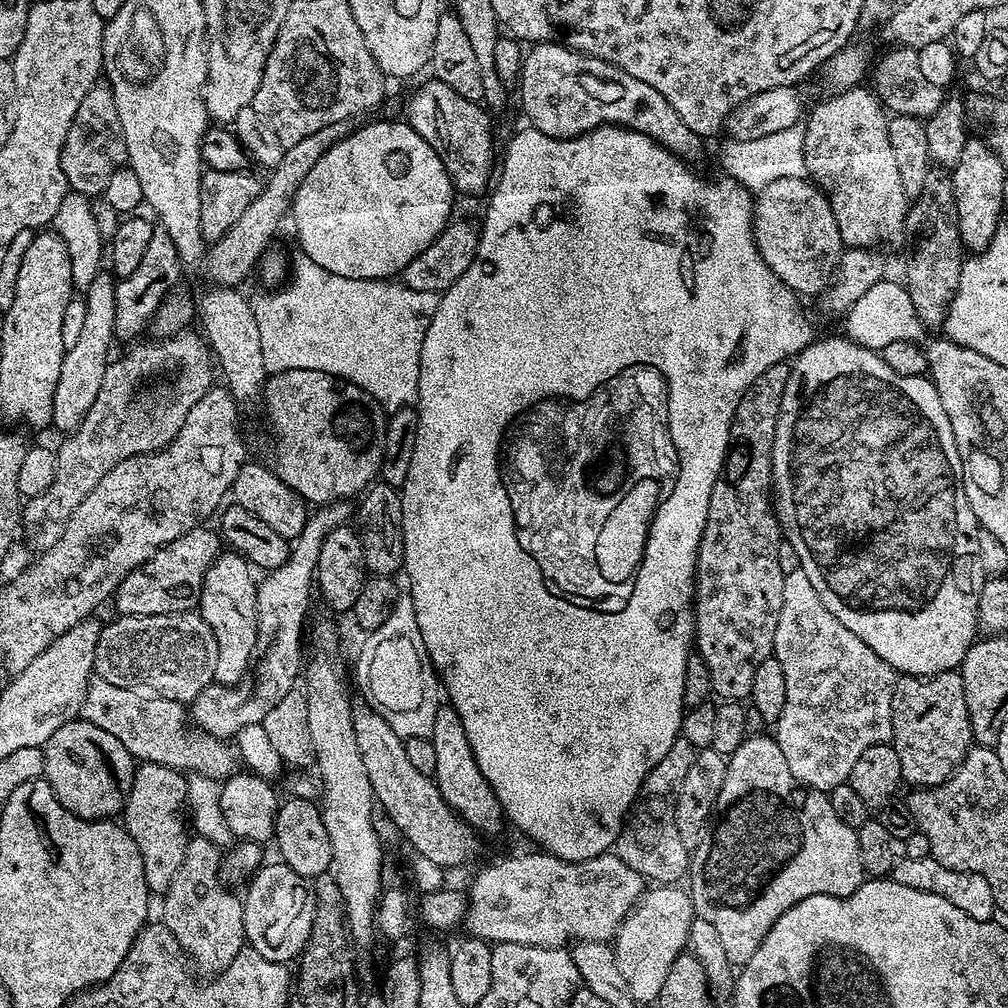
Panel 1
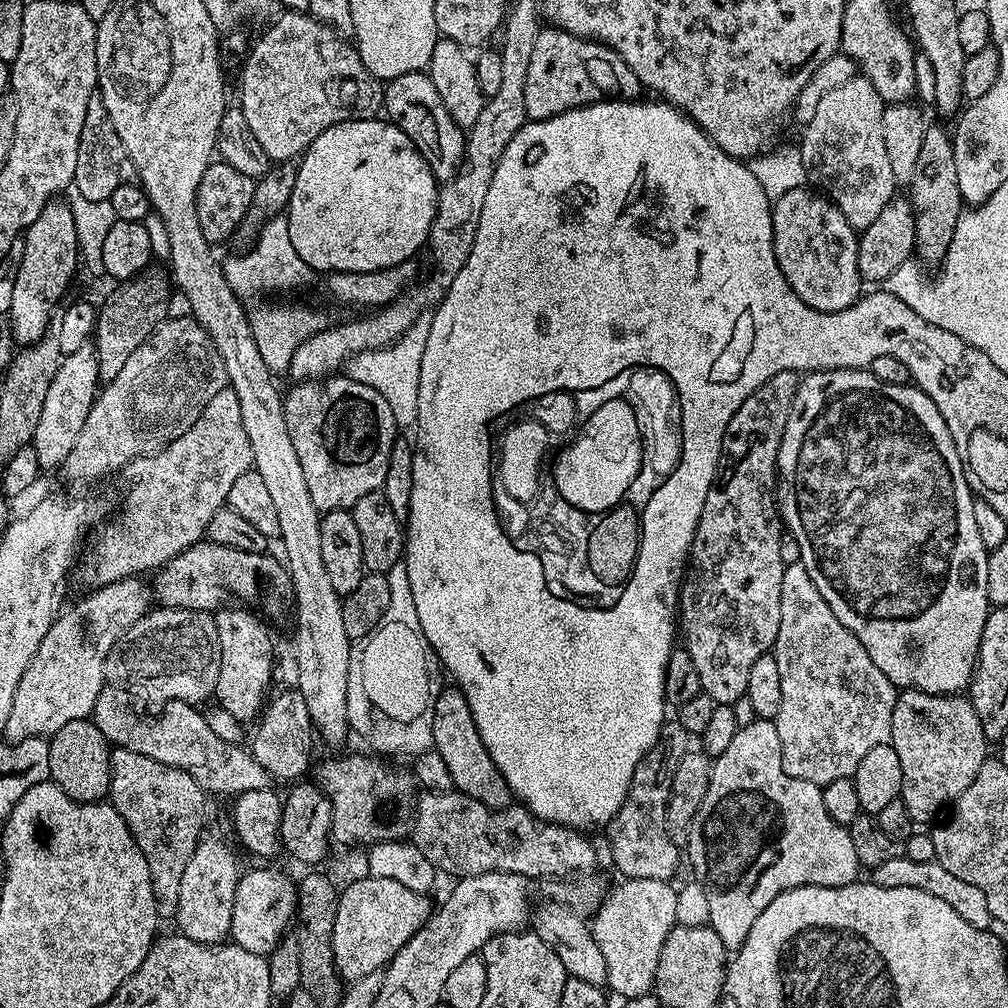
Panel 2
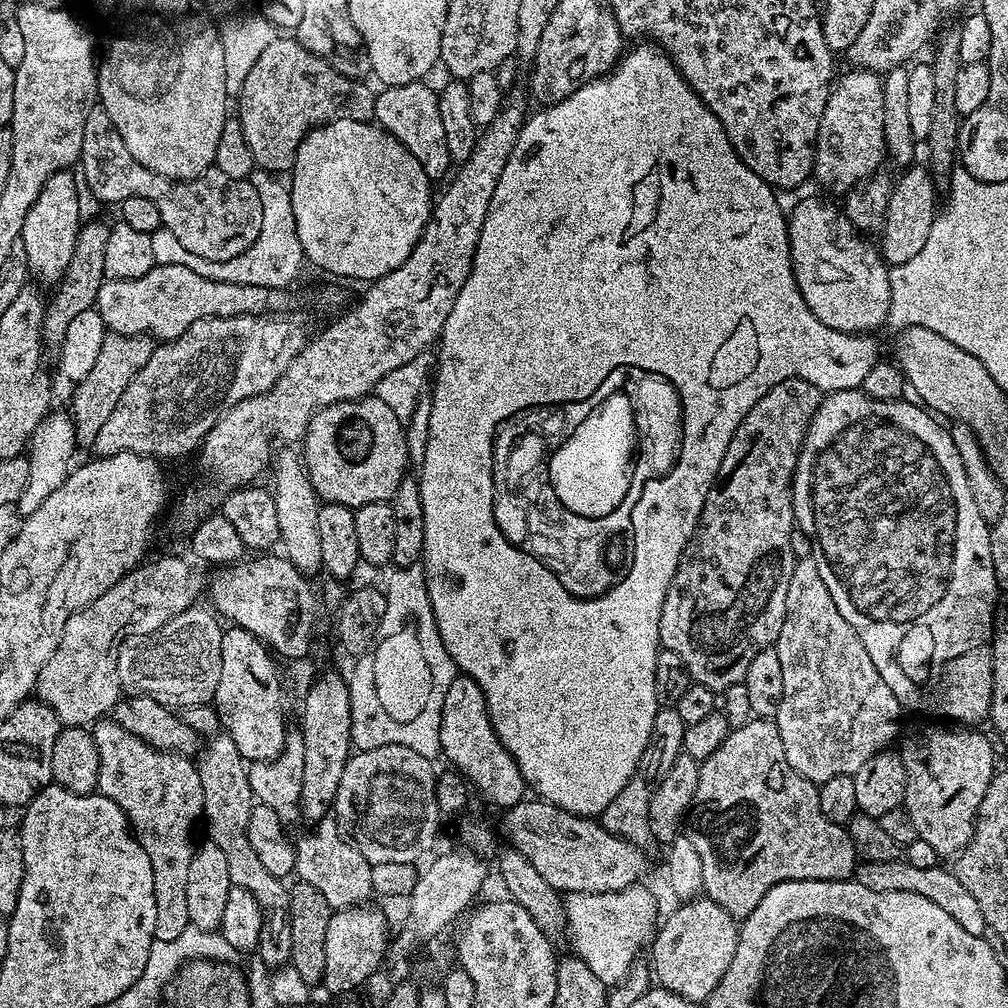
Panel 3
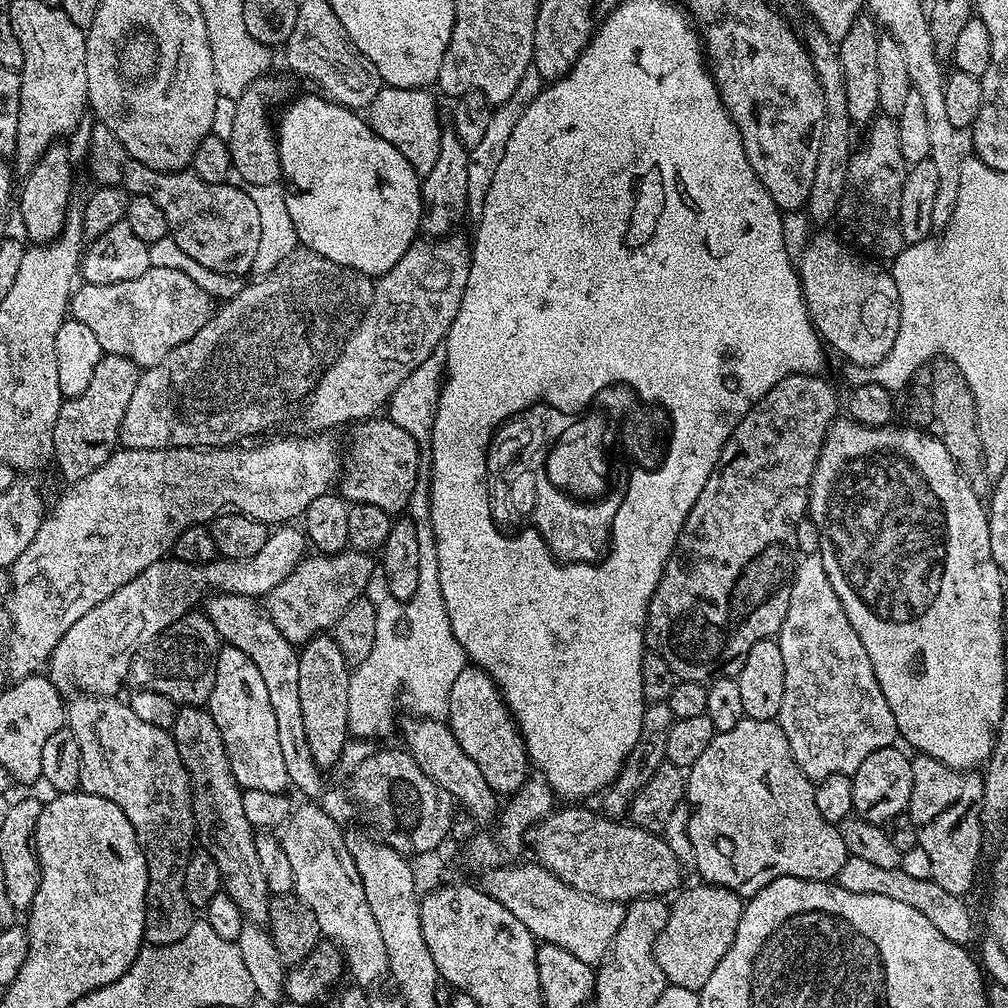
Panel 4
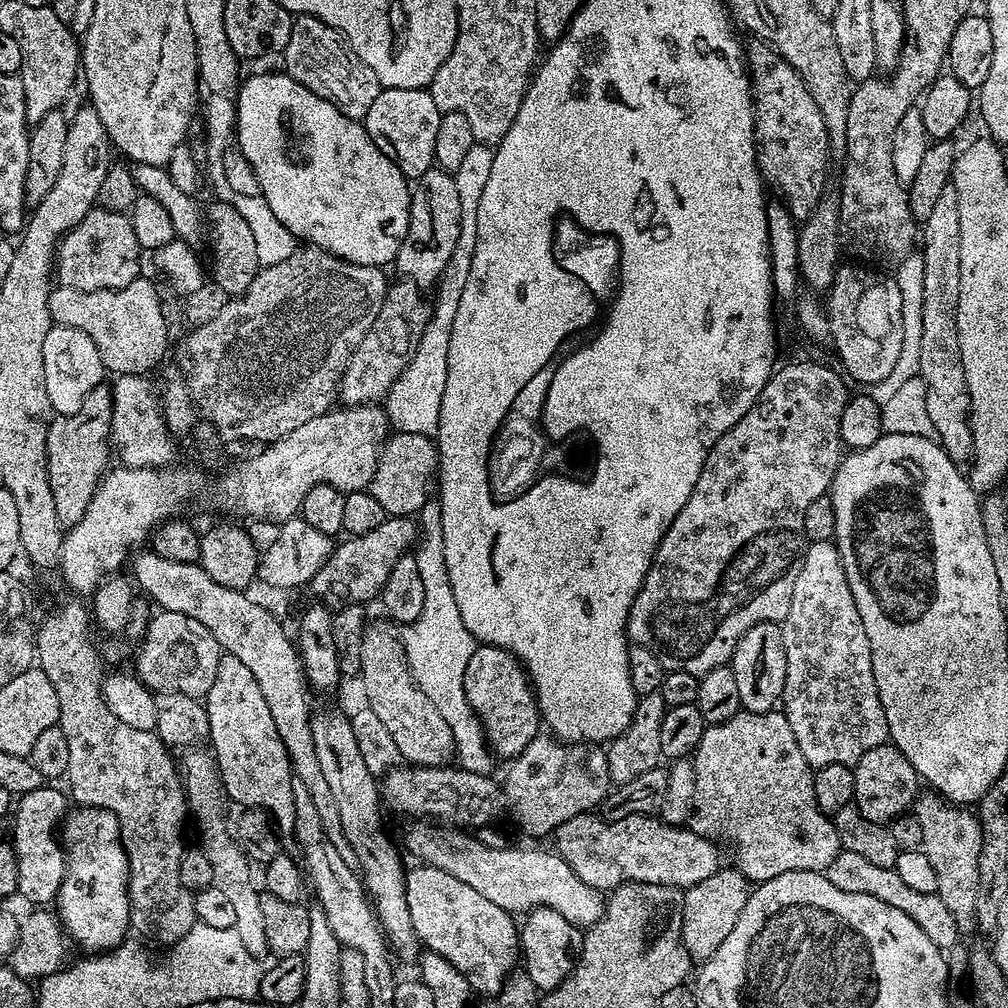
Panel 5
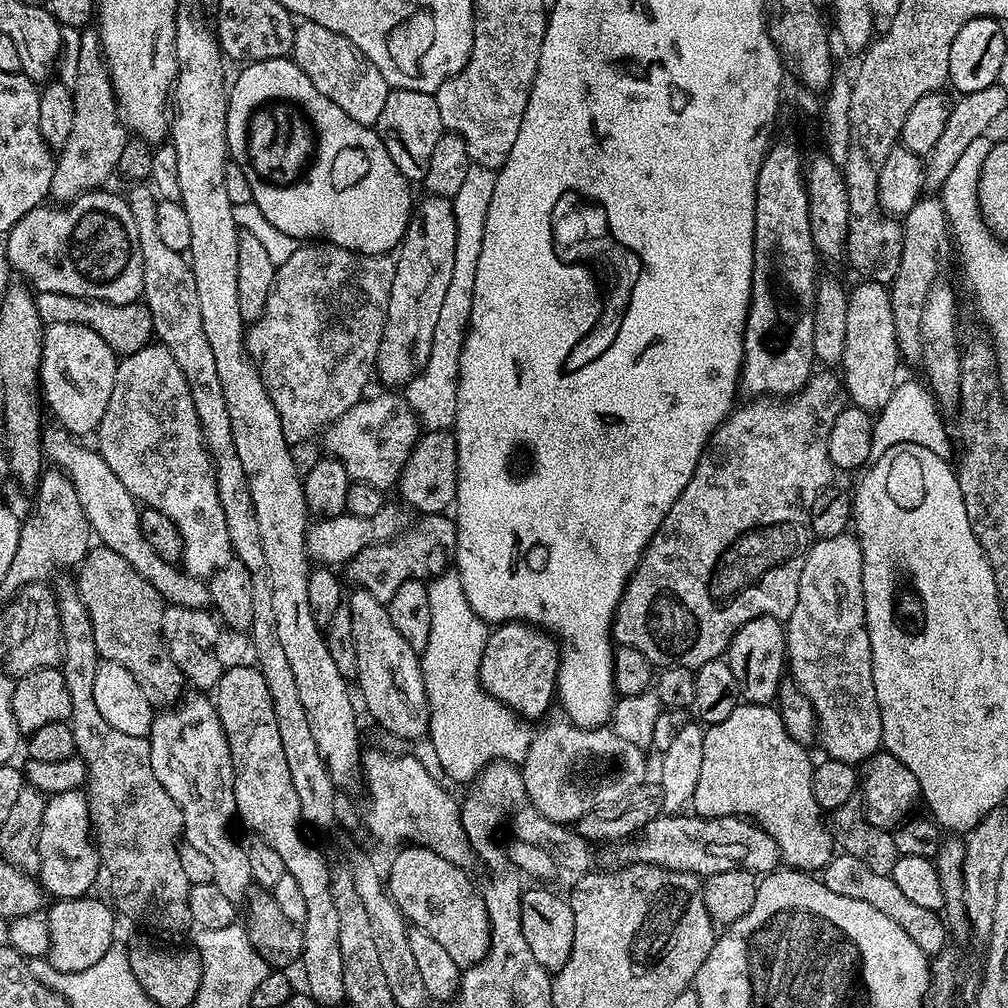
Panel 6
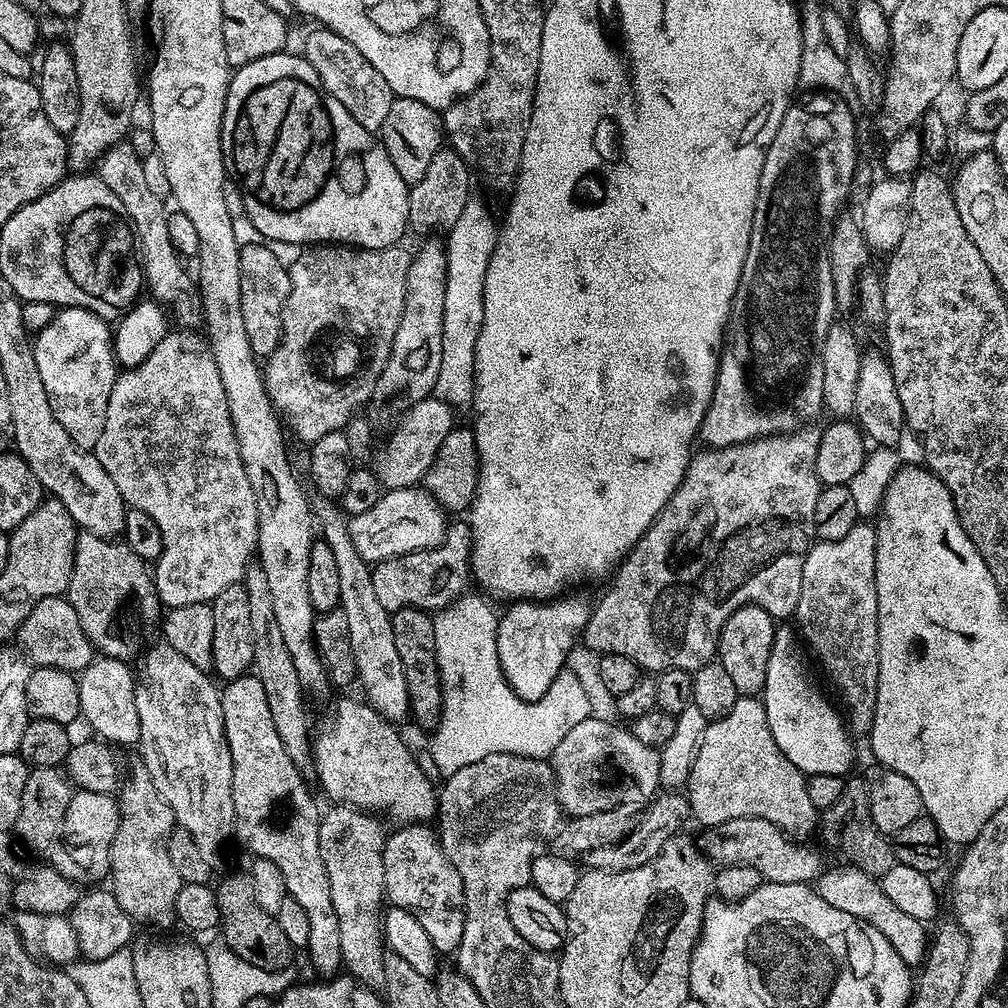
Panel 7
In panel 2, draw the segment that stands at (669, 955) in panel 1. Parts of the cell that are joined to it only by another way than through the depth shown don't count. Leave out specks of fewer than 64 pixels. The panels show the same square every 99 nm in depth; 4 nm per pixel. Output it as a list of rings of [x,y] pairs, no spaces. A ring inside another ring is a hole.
[[[625,879],[605,895],[591,917],[590,927],[602,958],[606,958],[607,987],[624,1000],[633,1000],[653,991],[658,970],[658,954],[666,934],[676,927],[676,888],[667,880]]]

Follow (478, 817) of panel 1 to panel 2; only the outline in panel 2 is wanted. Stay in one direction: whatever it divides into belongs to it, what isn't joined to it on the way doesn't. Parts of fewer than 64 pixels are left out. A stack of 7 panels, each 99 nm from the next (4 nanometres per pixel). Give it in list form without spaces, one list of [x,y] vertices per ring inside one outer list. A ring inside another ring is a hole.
[[[455,686],[441,687],[432,704],[434,722],[432,723],[431,747],[442,756],[450,770],[451,787],[457,792],[474,798],[487,808],[507,808],[514,797],[506,778],[502,778],[502,770],[494,766],[494,758],[486,750],[482,742],[482,734],[478,734],[478,726],[474,726],[474,714],[470,714],[470,706],[466,702],[466,694]]]

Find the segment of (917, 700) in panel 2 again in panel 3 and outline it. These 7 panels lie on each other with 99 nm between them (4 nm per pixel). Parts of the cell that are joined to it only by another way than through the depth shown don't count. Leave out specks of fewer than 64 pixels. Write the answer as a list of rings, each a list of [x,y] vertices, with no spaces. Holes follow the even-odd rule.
[[[928,722],[921,728],[912,728],[903,736],[898,744],[902,758],[902,766],[906,766],[906,794],[903,808],[910,814],[910,822],[914,822],[914,830],[918,839],[927,842],[937,854],[937,857],[955,858],[970,842],[976,829],[976,810],[986,794],[986,786],[990,786],[993,776],[998,771],[996,752],[992,744],[983,736],[968,726],[945,726],[940,722]]]

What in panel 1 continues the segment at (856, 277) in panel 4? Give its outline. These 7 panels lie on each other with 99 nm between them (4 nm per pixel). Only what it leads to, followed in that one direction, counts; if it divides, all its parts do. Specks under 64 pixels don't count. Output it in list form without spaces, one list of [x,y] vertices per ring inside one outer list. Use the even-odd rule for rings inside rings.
[[[778,178],[778,182],[770,182],[770,186],[755,193],[752,225],[752,236],[756,239],[756,245],[766,266],[770,266],[770,270],[774,270],[774,274],[778,274],[781,282],[793,292],[801,297],[812,296],[815,292],[823,293],[832,283],[836,265],[840,262],[840,253],[844,251],[846,245],[840,237],[838,222],[834,222],[834,210],[827,196],[812,183],[811,179]]]

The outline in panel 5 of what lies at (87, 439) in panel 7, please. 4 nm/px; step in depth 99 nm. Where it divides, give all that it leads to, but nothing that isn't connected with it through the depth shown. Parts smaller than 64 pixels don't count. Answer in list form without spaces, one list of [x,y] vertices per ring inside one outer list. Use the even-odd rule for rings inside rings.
[[[49,328],[46,342],[42,342],[42,362],[48,401],[52,404],[53,413],[60,416],[72,416],[79,412],[84,399],[95,388],[101,387],[100,379],[106,376],[104,360],[100,357],[98,346],[94,346],[91,338],[77,328]]]

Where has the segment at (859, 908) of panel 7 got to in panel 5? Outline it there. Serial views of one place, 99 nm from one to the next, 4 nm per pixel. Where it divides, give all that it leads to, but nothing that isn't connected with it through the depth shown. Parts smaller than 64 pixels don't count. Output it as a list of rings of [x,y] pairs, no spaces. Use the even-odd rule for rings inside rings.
[[[841,850],[838,858],[834,858],[834,862],[830,862],[830,866],[824,869],[823,874],[831,884],[838,886],[838,890],[846,890],[846,894],[870,894],[874,898],[882,898],[882,902],[890,902],[890,906],[902,910],[902,914],[910,914],[910,918],[914,918],[914,922],[918,922],[918,926],[922,926],[922,930],[926,930],[926,938],[930,938],[930,942],[934,942],[934,946],[945,950],[961,943],[960,927],[956,925],[954,914],[950,914],[946,902],[942,902],[942,898],[935,892],[922,894],[919,890],[906,886],[906,882],[902,882],[902,878],[898,878],[895,868],[874,866],[874,862],[862,858],[862,854]]]

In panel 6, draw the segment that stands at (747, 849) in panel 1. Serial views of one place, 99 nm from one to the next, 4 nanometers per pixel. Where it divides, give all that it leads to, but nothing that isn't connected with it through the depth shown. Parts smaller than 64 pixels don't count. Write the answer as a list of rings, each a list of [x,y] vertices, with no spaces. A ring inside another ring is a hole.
[[[741,702],[730,714],[726,714],[726,718],[722,718],[722,722],[711,725],[704,733],[704,741],[702,742],[702,768],[701,776],[698,778],[698,786],[692,795],[691,807],[694,809],[695,815],[698,816],[742,816],[760,825],[760,829],[766,834],[770,834],[770,838],[774,840],[778,850],[780,851],[781,861],[787,867],[797,869],[801,872],[809,874],[819,873],[825,866],[831,862],[834,855],[834,845],[832,843],[832,835],[828,832],[825,813],[818,806],[818,802],[814,798],[814,786],[812,785],[812,769],[814,760],[808,757],[804,750],[805,745],[799,740],[795,740],[788,733],[786,726],[782,722],[779,711],[772,704],[750,704]]]

